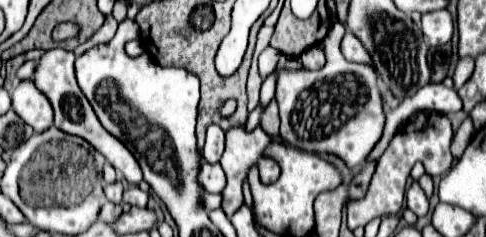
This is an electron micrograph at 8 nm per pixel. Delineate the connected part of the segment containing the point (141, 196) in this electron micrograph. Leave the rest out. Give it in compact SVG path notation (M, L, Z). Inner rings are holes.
M138 186L128 188L128 190L124 190L122 202L124 202L124 204L130 204L130 206L140 206L140 208L144 208L146 202L148 202L148 192L142 192Z

